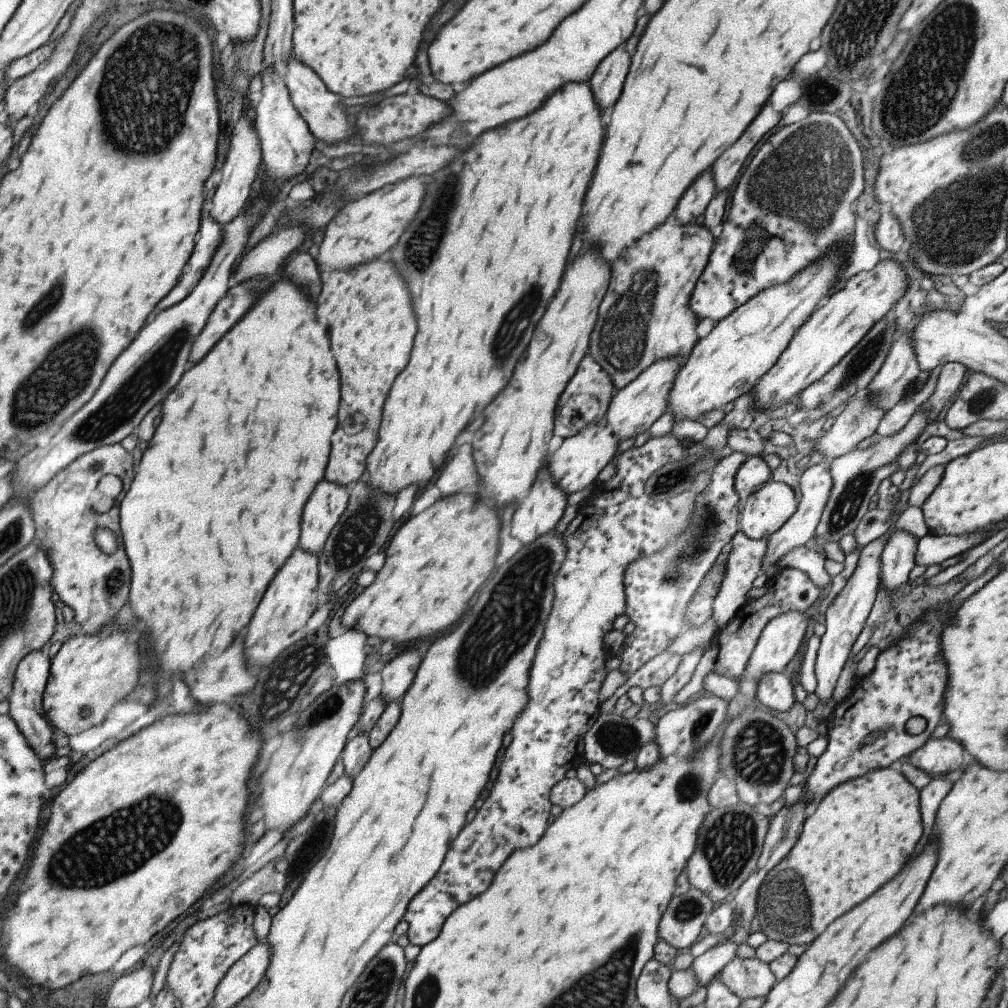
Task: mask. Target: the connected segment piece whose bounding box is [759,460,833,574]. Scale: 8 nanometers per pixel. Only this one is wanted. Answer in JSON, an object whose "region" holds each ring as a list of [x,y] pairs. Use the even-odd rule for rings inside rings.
{"region":[[[822,460],[819,464],[809,466],[809,468],[807,467],[800,471],[798,482],[801,498],[799,498],[795,512],[773,534],[766,538],[766,547],[760,564],[759,574],[764,574],[769,566],[775,565],[782,556],[785,556],[793,548],[807,545],[814,536],[823,508],[827,504],[827,498],[831,494],[831,484],[833,484],[831,476],[829,476],[828,464],[828,461]]]}

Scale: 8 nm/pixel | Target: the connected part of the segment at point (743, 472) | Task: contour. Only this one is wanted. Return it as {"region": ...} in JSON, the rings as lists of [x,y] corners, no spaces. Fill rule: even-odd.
{"region":[[[761,456],[747,457],[734,476],[734,489],[739,505],[744,503],[745,496],[749,496],[751,492],[769,481],[770,474],[771,470]]]}

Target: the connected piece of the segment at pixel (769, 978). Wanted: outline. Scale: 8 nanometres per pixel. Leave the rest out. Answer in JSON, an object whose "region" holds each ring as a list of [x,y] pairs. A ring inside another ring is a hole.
{"region":[[[735,956],[723,965],[715,978],[741,1001],[765,996],[777,981],[768,964],[757,957],[741,959]]]}

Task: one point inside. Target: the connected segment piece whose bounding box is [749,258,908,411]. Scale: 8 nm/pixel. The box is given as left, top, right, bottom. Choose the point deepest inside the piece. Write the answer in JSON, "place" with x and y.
{"place":[840,321]}

